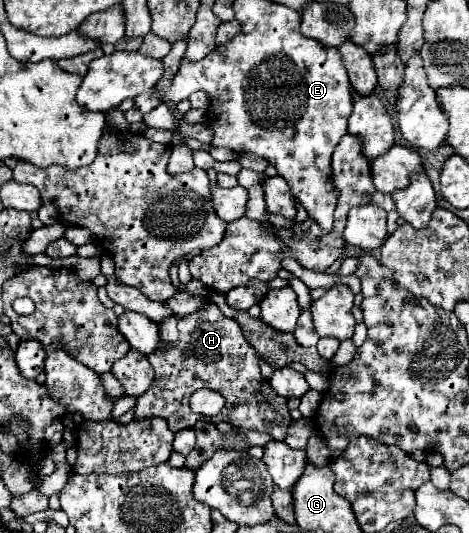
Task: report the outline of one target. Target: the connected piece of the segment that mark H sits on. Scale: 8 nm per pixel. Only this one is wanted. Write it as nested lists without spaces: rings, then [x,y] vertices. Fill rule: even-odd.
[[[214,302],[188,316],[170,316],[162,320],[160,346],[148,354],[148,360],[154,368],[154,384],[138,396],[134,406],[136,418],[160,416],[168,420],[172,432],[194,428],[198,420],[210,420],[212,424],[224,420],[244,432],[266,432],[274,436],[274,440],[286,438],[286,428],[292,422],[286,400],[260,376],[258,352],[246,342],[240,324],[234,318],[224,316]],[[198,388],[220,392],[226,398],[226,406],[212,418],[194,414],[188,400]]]

